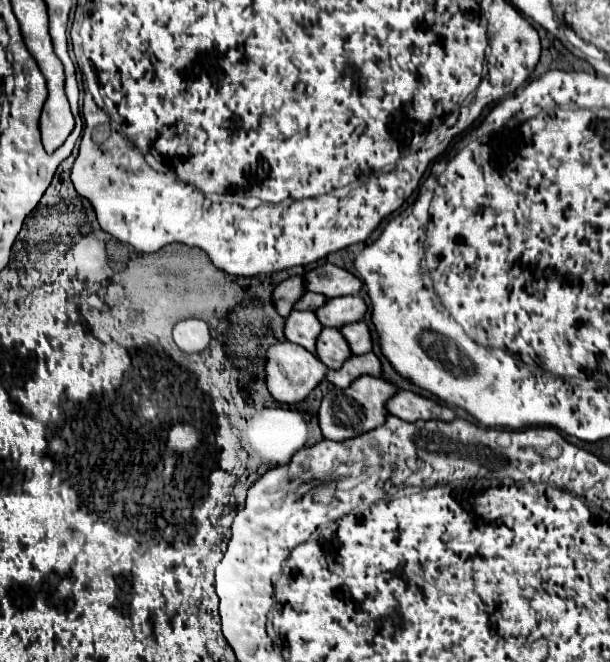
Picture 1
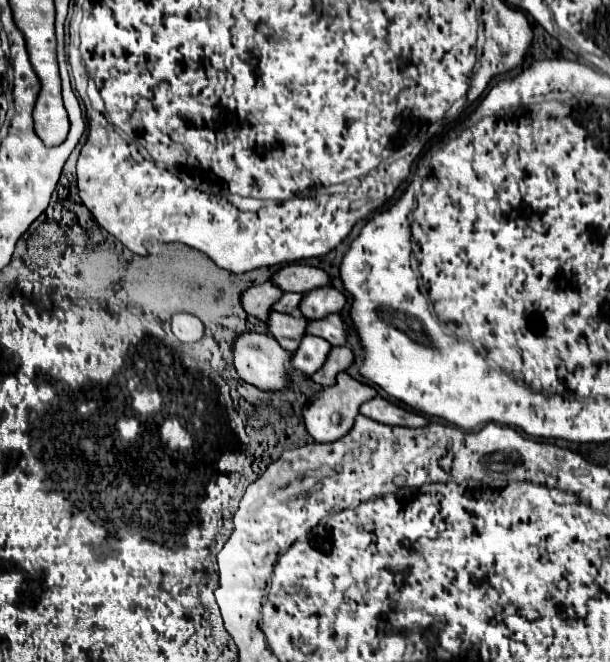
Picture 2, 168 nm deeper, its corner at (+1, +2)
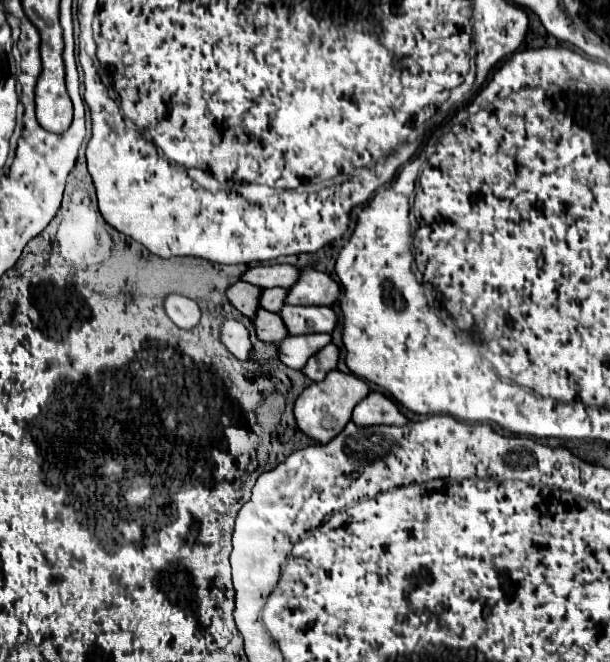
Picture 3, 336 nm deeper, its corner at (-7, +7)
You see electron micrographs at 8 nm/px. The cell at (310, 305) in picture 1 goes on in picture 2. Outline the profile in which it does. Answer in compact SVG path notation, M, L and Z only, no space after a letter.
M283 293L283 297L275 303L275 311L281 311L281 313L289 313L289 315L295 315L299 313L299 305L301 305L301 299L303 295L301 293Z

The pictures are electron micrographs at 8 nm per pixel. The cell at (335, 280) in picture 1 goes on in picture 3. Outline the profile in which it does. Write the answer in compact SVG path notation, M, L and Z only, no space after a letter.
M275 264L275 266L255 266L241 274L239 280L249 282L259 288L289 288L297 282L299 270L289 264Z

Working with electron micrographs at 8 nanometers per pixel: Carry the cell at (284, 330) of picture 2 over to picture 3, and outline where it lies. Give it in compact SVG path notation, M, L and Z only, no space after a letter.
M259 310L255 312L255 332L257 332L257 338L263 340L263 342L281 342L287 334L287 328L283 324L283 320L279 318L279 314L273 314L273 312L267 312L267 310Z

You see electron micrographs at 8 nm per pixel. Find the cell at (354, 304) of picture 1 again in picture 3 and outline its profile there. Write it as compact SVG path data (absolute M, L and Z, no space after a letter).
M313 268L299 270L299 282L287 290L285 304L303 304L303 306L331 306L339 298L339 284L323 272Z

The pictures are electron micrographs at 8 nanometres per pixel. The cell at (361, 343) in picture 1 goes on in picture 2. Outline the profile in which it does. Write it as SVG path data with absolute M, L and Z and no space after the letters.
M329 315L325 319L317 319L317 321L309 321L307 325L307 333L309 335L317 335L327 339L331 345L347 345L347 337L349 337L349 327L347 323L339 317L339 315Z

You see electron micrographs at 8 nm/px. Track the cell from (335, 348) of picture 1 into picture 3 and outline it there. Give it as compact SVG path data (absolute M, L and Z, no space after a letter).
M303 334L303 336L287 336L283 342L277 344L279 358L285 366L299 370L307 364L311 354L331 342L329 334Z

